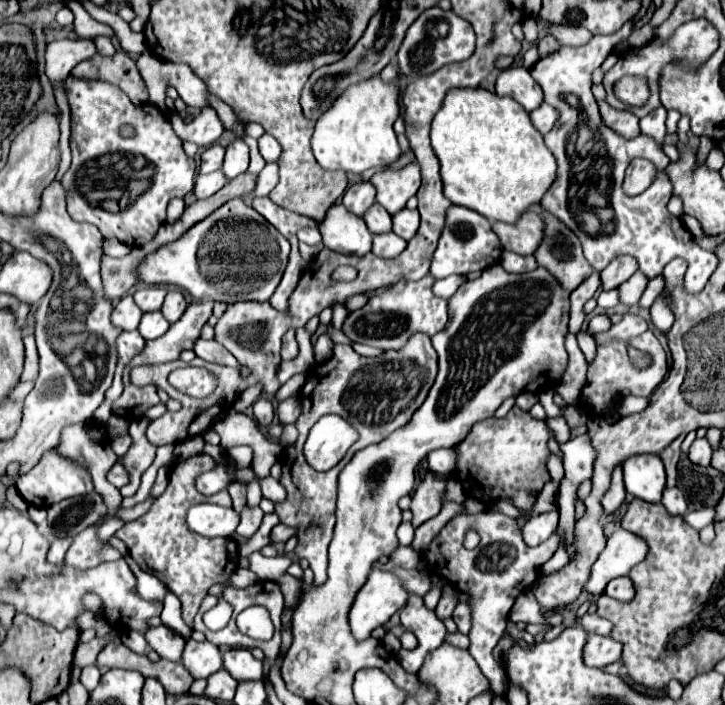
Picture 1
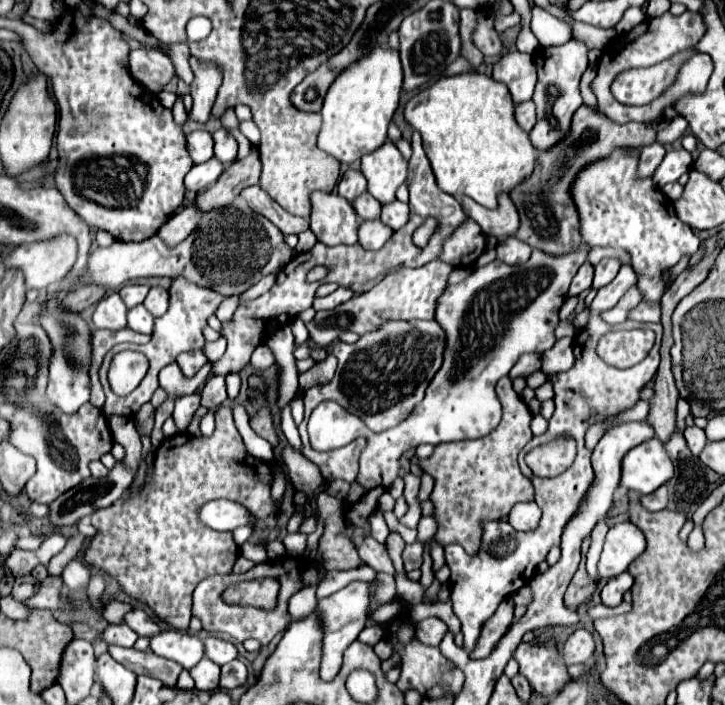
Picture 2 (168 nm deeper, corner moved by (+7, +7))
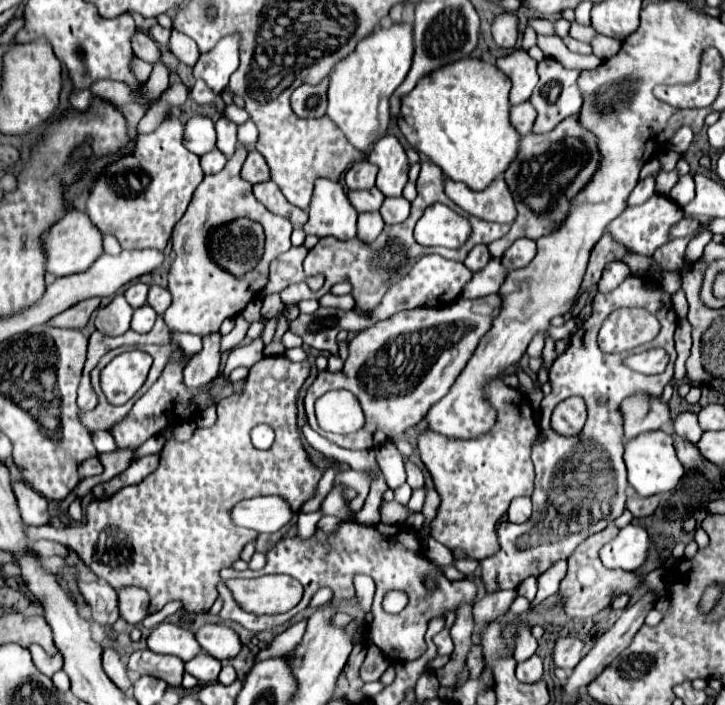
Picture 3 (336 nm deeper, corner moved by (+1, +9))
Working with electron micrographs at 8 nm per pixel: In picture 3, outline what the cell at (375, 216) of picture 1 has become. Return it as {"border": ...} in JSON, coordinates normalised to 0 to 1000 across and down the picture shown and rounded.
{"border":[[[520,265],[506,268],[506,271],[481,271],[479,279],[481,279],[484,291],[495,302],[501,302],[501,299],[523,299],[523,294],[526,294],[526,288],[531,282],[531,277]]]}

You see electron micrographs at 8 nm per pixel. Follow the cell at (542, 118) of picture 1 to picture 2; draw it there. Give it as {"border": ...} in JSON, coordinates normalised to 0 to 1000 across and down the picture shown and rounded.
{"border":[[[735,143],[716,146],[716,149],[710,152],[710,169],[713,169],[713,174],[716,174],[724,186],[732,186],[735,177],[738,177],[738,146],[735,146]]]}

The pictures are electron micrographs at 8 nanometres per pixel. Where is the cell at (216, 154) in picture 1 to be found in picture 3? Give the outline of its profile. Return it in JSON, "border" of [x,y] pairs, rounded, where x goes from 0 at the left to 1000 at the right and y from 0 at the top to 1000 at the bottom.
{"border":[[[272,163],[272,166],[263,166],[255,174],[252,206],[261,214],[266,214],[269,220],[283,220],[291,211],[297,211],[297,200],[299,200],[297,177],[294,177],[294,172],[288,166]]]}

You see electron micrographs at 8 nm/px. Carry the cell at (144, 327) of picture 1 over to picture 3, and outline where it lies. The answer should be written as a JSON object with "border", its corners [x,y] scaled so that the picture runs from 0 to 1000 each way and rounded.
{"border":[[[206,433],[192,435],[192,438],[183,444],[183,452],[181,452],[183,470],[189,470],[189,472],[203,472],[203,470],[211,464],[214,450],[217,450],[217,444],[214,444]]]}

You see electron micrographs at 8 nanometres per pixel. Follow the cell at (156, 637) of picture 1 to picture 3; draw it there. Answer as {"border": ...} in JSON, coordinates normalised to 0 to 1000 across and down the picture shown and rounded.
{"border":[[[194,833],[164,835],[161,852],[164,852],[164,870],[175,884],[192,887],[203,875],[206,844],[200,841],[200,835],[194,835]]]}

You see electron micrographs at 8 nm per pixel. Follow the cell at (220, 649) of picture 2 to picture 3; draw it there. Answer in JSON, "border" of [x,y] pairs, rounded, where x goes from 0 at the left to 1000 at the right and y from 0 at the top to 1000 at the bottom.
{"border":[[[283,884],[269,895],[269,906],[280,923],[297,935],[319,935],[330,926],[332,909],[330,901],[310,884]]]}

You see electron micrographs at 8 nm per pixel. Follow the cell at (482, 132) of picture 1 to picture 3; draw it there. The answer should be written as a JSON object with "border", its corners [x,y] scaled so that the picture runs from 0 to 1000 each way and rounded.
{"border":[[[641,81],[636,87],[625,87],[625,92],[617,92],[614,98],[600,98],[597,104],[592,104],[592,109],[583,109],[575,118],[575,126],[570,126],[570,132],[553,138],[553,163],[548,169],[548,177],[561,203],[583,217],[594,231],[608,237],[614,251],[663,271],[680,254],[691,251],[713,220],[719,194],[702,174],[702,129],[702,109],[694,106],[683,92],[655,81]]]}

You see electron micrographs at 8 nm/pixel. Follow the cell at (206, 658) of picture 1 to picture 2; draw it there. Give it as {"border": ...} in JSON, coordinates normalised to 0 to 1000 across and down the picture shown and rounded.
{"border":[[[228,892],[214,901],[208,906],[208,921],[222,932],[244,938],[252,949],[269,946],[283,932],[280,909],[272,901],[261,901],[244,892]]]}

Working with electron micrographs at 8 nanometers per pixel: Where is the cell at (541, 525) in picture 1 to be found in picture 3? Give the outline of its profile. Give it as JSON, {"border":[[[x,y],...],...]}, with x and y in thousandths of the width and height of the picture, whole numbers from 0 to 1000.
{"border":[[[713,705],[702,716],[699,728],[705,742],[724,742],[732,733],[732,708],[730,705]]]}

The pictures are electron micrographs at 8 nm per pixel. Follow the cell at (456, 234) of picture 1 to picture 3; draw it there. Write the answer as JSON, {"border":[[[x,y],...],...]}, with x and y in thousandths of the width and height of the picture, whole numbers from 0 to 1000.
{"border":[[[658,348],[658,350],[652,350],[650,359],[644,362],[641,376],[644,376],[652,387],[658,387],[658,384],[663,384],[674,370],[677,370],[677,362],[674,362],[674,356],[672,356],[672,348]]]}

